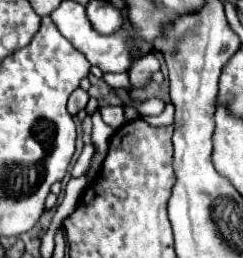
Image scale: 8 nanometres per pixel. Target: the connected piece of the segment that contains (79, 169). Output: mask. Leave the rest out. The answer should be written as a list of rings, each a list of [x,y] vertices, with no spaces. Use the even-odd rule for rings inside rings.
[[[86,144],[83,147],[82,152],[71,171],[72,177],[77,178],[77,176],[82,176],[88,170],[94,151],[93,144]]]

